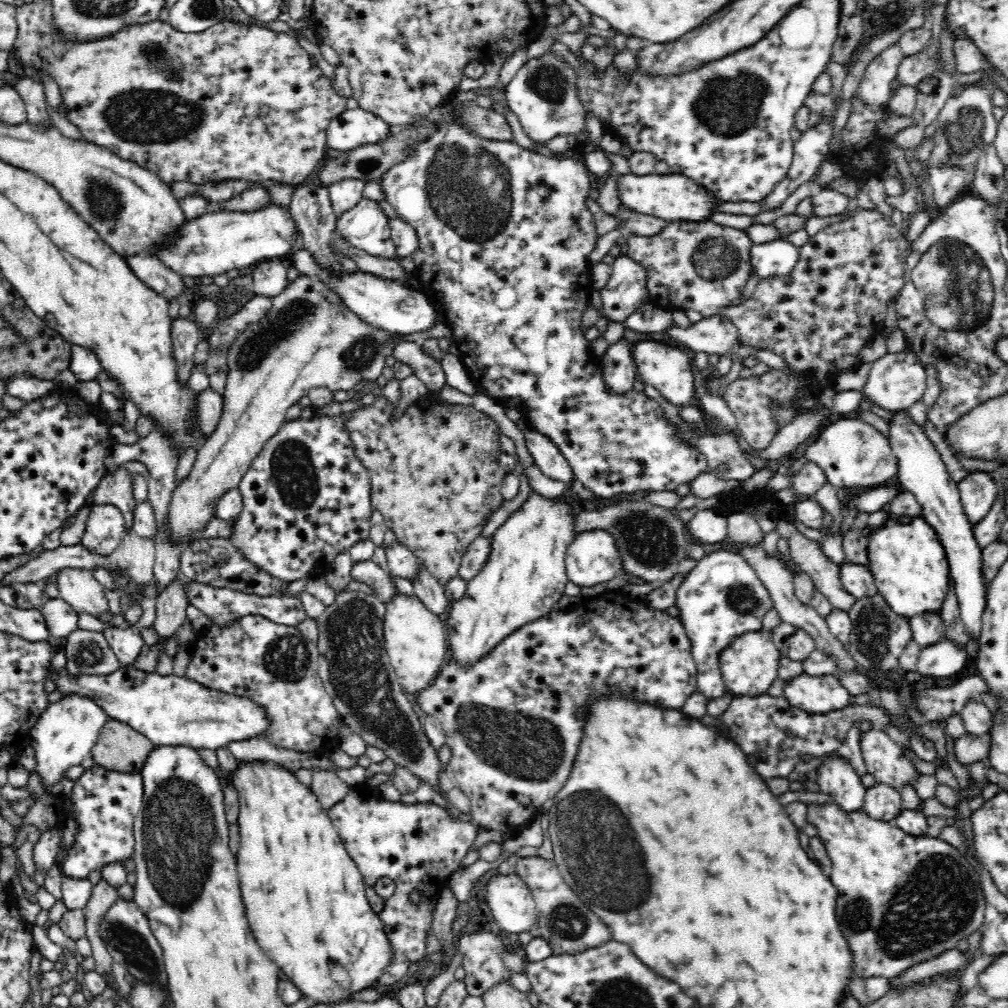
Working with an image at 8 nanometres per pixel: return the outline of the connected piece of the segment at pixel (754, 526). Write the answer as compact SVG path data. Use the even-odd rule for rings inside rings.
M736 511L727 515L727 540L734 545L758 545L765 533L758 522L746 511Z

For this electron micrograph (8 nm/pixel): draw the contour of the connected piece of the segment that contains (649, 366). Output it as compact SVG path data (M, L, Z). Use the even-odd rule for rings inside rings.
M642 340L631 346L632 359L643 383L653 386L661 395L678 407L688 404L694 396L693 359L684 350L674 346L664 345L654 340Z

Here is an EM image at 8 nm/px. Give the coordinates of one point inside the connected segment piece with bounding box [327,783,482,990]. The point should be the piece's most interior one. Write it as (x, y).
(419, 846)

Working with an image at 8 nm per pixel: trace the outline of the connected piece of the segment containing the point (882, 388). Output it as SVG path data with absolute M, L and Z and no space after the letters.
M906 348L895 354L887 353L871 363L866 384L861 388L863 398L873 400L884 410L907 410L921 400L926 388L926 368L920 359Z

